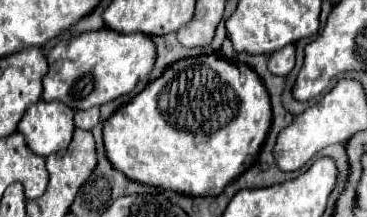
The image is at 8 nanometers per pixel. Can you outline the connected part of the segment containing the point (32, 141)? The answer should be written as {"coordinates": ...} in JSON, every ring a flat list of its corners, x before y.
{"coordinates":[[37,101,31,105,17,125,17,131,25,135,25,143,33,153,49,157,69,147,75,125,73,109,61,101]]}

